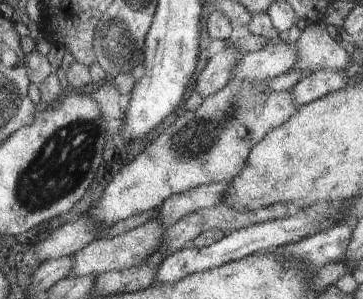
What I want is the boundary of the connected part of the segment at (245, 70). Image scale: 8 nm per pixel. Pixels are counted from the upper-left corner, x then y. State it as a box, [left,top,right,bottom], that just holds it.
[232,38,297,82]

